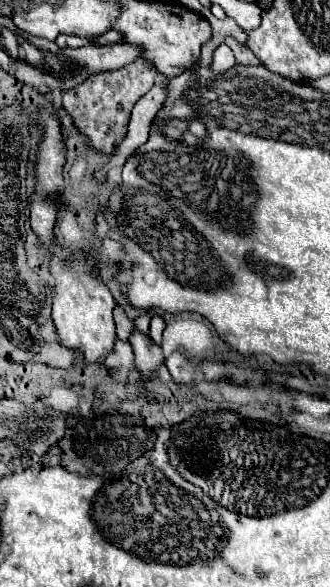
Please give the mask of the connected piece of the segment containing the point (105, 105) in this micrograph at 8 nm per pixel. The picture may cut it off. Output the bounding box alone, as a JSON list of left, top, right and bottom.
[61,58,159,154]

